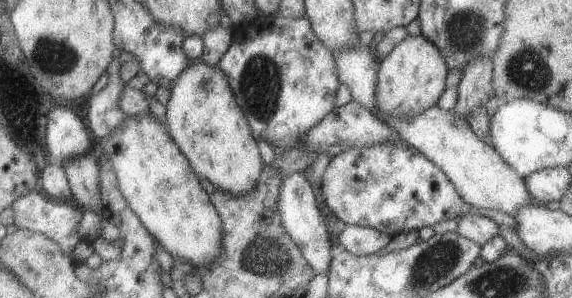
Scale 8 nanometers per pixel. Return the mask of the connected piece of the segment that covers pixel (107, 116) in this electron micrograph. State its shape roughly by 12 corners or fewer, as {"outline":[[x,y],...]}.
{"outline":[[115,49],[107,85],[87,101],[87,128],[107,139],[127,119],[119,109],[124,57]]}

